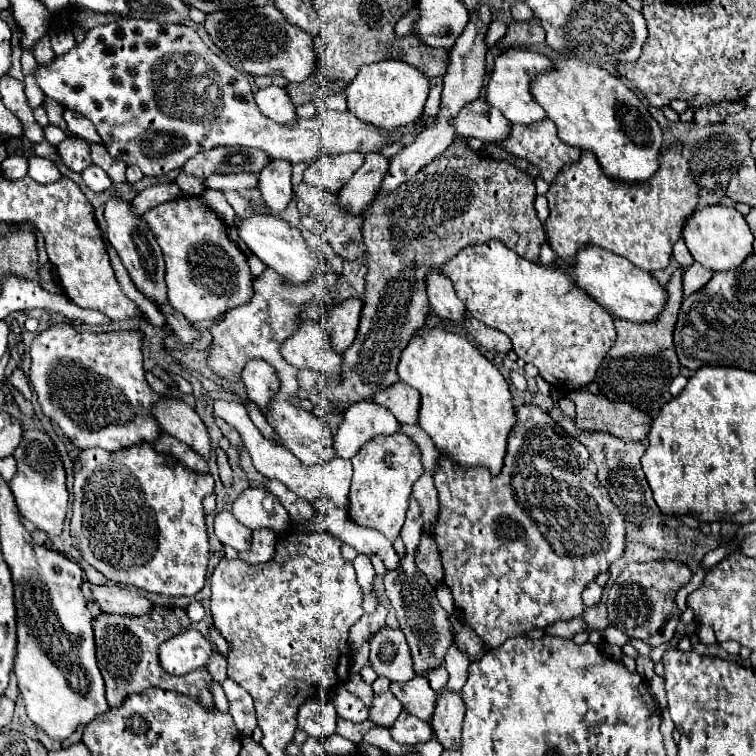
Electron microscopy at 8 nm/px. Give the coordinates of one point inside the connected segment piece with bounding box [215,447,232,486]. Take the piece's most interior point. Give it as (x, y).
(225, 472)

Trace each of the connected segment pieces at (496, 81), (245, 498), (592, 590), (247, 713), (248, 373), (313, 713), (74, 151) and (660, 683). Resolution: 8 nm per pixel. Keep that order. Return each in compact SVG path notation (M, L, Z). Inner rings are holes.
M520 46L506 48L494 60L494 68L492 68L490 82L486 86L486 98L484 100L488 100L488 104L498 108L514 124L530 124L536 120L544 120L546 118L544 108L530 94L530 80L538 72L546 72L548 68L552 68L552 62L538 52L532 52L532 50L520 48Z
M249 487L234 500L232 514L252 530L268 528L276 536L292 532L292 520L280 500L264 488Z
M590 582L584 592L582 592L582 600L584 600L584 606L596 606L602 598L602 586L598 586L596 582Z
M230 678L222 684L222 688L226 692L226 698L230 704L230 714L234 716L234 722L236 722L240 734L250 736L252 730L256 728L256 712L254 712L252 696Z
M250 360L242 370L242 380L246 384L248 398L254 400L262 412L268 408L272 396L280 390L276 368L272 368L266 360Z
M308 700L298 710L298 726L320 742L326 742L334 734L336 718L332 702L322 704L318 700Z
M66 138L56 146L56 150L58 150L60 158L64 160L64 164L74 172L82 172L84 168L88 168L92 164L90 146L82 138Z
M655 675L651 680L648 681L648 689L655 702L663 710L667 708L666 691L664 690L664 679L663 677Z

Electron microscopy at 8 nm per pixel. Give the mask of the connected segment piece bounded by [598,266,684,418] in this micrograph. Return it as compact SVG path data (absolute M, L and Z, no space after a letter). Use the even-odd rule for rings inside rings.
M684 266L676 268L672 278L668 280L668 284L666 284L668 304L664 306L664 312L660 312L660 316L652 324L636 324L636 322L630 322L630 320L614 318L618 338L616 338L614 346L608 350L608 354L604 356L604 360L598 368L600 392L604 392L604 396L608 396L610 400L660 402L660 406L650 408L652 418L672 398L670 392L668 392L670 378L674 376L674 372L678 374L678 370L680 370L680 364L678 364L678 358L676 358L676 352L674 352L672 330L674 330L678 310L680 310L680 304L682 304L682 298L684 298L684 294L682 294L682 274L684 274Z

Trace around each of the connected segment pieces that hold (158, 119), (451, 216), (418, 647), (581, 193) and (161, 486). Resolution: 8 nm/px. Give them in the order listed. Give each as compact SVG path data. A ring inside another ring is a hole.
M126 18L126 20L118 20L118 22L112 22L112 24L96 26L96 28L88 30L88 32L86 32L86 38L84 38L80 44L76 44L70 52L62 54L62 56L54 56L52 62L46 64L46 66L40 66L40 64L38 64L38 68L36 68L36 82L40 84L40 88L44 90L44 94L50 96L52 100L56 100L60 106L64 106L64 108L68 108L68 110L74 110L74 112L86 116L88 120L92 120L94 126L96 126L96 130L98 130L98 134L102 136L102 144L106 146L106 150L110 152L112 158L122 160L122 162L126 162L128 166L134 164L134 166L142 168L142 172L144 172L146 176L150 176L150 178L154 178L154 176L166 176L170 170L182 168L182 166L186 164L186 160L190 160L190 158L196 156L198 152L210 150L210 148L216 148L216 146L252 146L252 148L258 148L258 150L266 152L270 158L282 158L282 160L288 160L288 162L300 162L300 160L304 160L304 162L312 164L312 162L314 162L314 156L316 156L320 150L328 150L330 156L334 156L334 154L344 154L344 152L360 152L360 154L378 152L378 150L382 150L388 142L394 142L396 138L400 138L400 136L404 136L404 134L412 134L412 130L414 130L414 128L400 128L400 130L396 130L396 132L392 132L392 134L388 134L388 132L378 132L378 130L372 128L370 124L366 124L366 122L358 120L356 116L352 116L348 110L346 110L346 112L326 110L326 116L320 116L320 120L318 120L318 118L308 118L308 120L296 120L296 124L276 124L274 120L268 120L268 118L256 108L256 104L254 104L254 94L252 94L252 90L250 90L250 82L246 80L246 76L244 76L240 70L236 70L234 66L230 66L228 62L224 62L220 56L216 56L216 54L202 42L202 38L200 38L192 28L182 26L182 24L160 24L160 22L156 22L156 20L134 20L134 18ZM158 138L162 138L164 144L166 144L166 146L164 146L164 148L166 148L164 154L152 154L152 144L154 144Z
M454 140L454 144L450 144L436 160L432 160L430 164L426 164L420 172L416 172L416 176L412 176L412 180L408 180L408 184L402 184L400 188L392 190L392 192L382 192L362 214L362 234L364 234L364 246L366 246L366 252L364 252L364 258L366 258L366 292L364 292L364 306L362 306L362 314L360 314L360 324L358 324L358 332L356 332L356 340L352 342L350 348L344 350L342 354L342 372L340 372L340 380L336 382L336 378L332 380L332 384L328 384L328 378L324 378L324 382L318 386L316 394L324 396L328 402L332 404L340 404L340 408L336 410L340 416L346 412L346 408L354 402L362 402L362 400L372 400L372 396L388 386L392 386L394 382L398 382L398 372L396 372L396 366L398 366L398 360L400 360L400 352L406 348L408 340L420 330L424 328L426 324L426 314L430 310L430 304L428 304L428 294L426 294L426 276L436 270L440 264L444 264L448 258L452 258L458 250L466 248L466 246L472 246L472 244L482 244L490 238L496 238L496 240L502 240L508 248L512 248L514 252L518 252L520 256L524 256L526 260L530 262L538 262L538 254L540 254L540 244L544 242L544 228L542 228L542 222L538 220L536 216L536 210L534 210L534 200L536 200L536 186L534 186L534 178L528 176L526 172L518 170L514 164L506 162L506 160L486 160L484 156L480 156L478 152L474 152L472 148L468 148L466 140Z
M410 500L408 512L406 512L406 522L400 530L400 536L406 544L406 556L400 560L400 570L390 570L384 576L384 584L386 584L386 596L390 600L390 606L396 610L398 622L400 622L400 630L406 636L406 642L412 650L412 658L414 658L414 670L416 674L424 676L428 670L444 664L444 654L450 648L450 620L448 614L440 608L438 600L436 600L436 592L434 586L430 586L430 582L426 580L426 576L416 568L414 564L414 552L416 546L422 538L422 508L418 504L418 500Z
M682 144L660 150L660 168L648 184L616 184L600 172L596 156L582 152L576 164L564 166L546 194L550 216L544 222L552 250L572 260L584 244L596 244L628 258L642 270L662 270L668 266L672 246L682 236L684 220L698 204L698 184L682 156Z
M138 444L138 446L126 448L124 452L106 452L102 448L90 448L90 450L82 450L72 462L74 462L74 486L72 486L74 516L70 520L70 536L72 536L74 548L78 548L82 558L90 566L94 566L98 572L102 572L108 580L116 582L118 586L134 586L134 588L142 588L142 590L166 594L166 596L194 596L204 586L206 566L210 556L202 500L214 492L212 474L196 474L190 468L184 468L184 464L178 464L178 460L172 460L172 456L164 452L156 452L152 444Z

